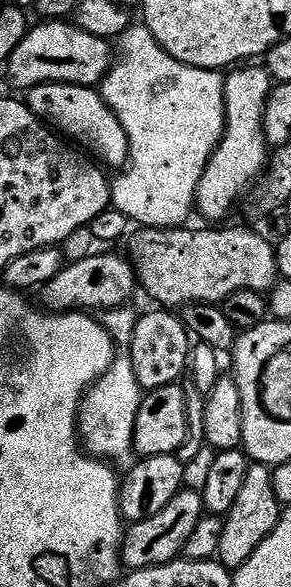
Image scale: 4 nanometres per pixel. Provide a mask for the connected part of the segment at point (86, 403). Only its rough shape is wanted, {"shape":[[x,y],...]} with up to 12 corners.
{"shape":[[133,306],[100,321],[122,350],[78,406],[86,454],[131,471],[144,394]]}

